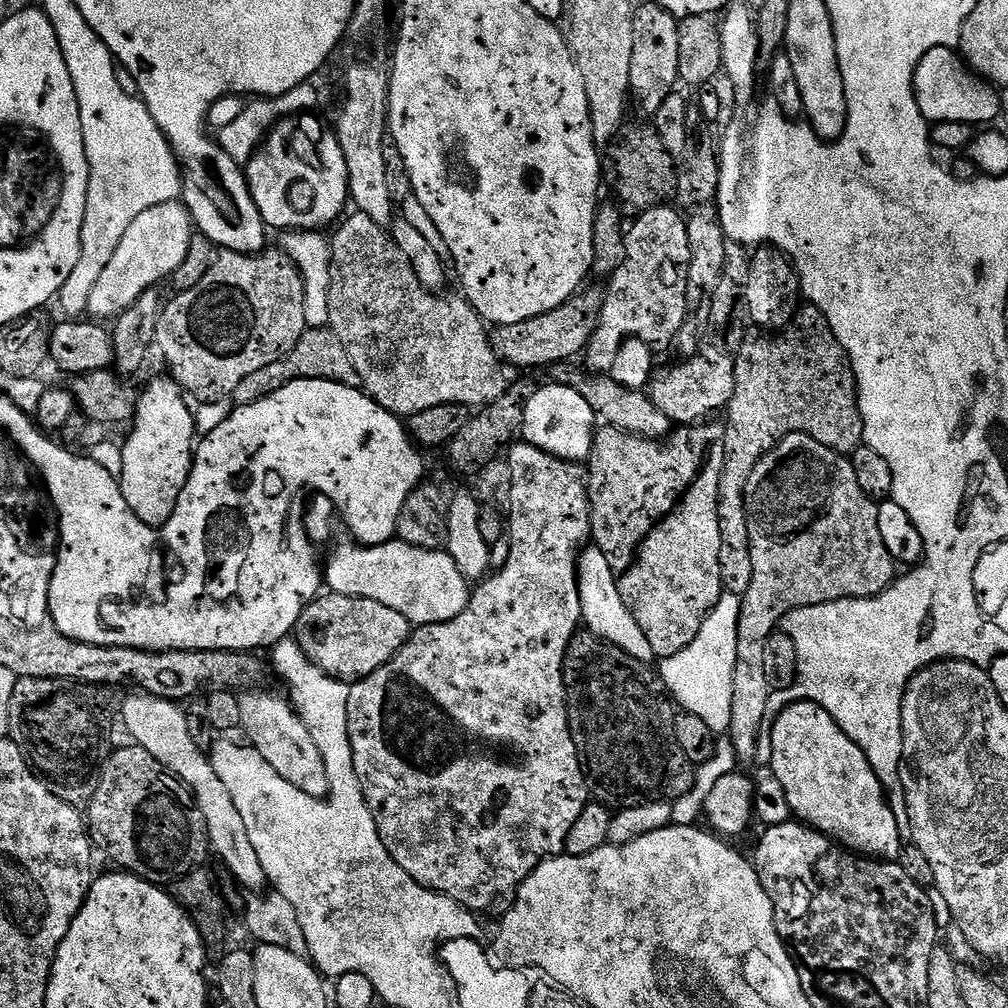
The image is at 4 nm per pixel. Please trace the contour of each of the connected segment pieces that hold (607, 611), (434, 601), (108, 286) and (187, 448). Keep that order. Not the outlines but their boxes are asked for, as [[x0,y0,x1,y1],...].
[[576,546,654,665],[322,538,470,626],[87,200,193,322],[118,378,197,530]]

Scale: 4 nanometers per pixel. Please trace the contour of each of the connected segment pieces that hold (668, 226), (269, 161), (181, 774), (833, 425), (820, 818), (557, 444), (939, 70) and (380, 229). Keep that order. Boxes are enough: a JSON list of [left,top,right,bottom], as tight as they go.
[[586,206,690,374],[246,114,349,230],[124,694,268,894],[722,306,864,486],[770,700,902,862],[522,382,598,461],[912,48,1001,126],[327,211,509,418]]

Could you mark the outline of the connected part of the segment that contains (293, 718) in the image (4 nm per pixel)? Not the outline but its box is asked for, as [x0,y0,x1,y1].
[238,690,330,800]

